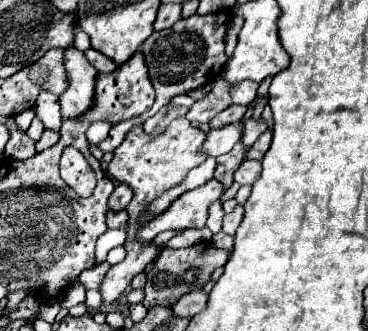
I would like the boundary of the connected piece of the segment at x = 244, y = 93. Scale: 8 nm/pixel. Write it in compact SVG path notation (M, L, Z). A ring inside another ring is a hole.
M240 81L238 85L232 87L230 95L232 95L232 101L236 105L250 105L256 97L256 91L258 91L258 83L256 81Z

